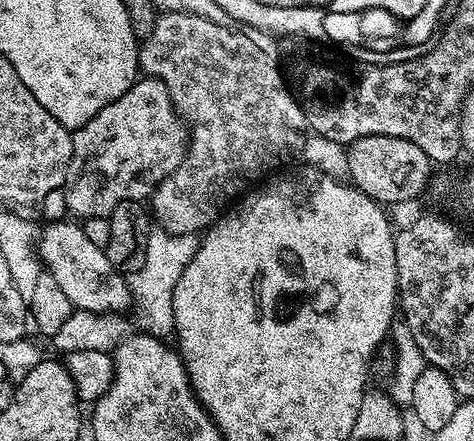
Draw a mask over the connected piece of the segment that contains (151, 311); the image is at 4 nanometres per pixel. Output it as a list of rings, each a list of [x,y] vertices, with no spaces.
[[[152,230],[149,234],[149,246],[145,246],[145,266],[141,270],[130,273],[129,283],[134,307],[139,307],[143,315],[143,324],[152,336],[167,338],[175,331],[173,318],[173,290],[181,274],[185,274],[185,266],[193,262],[193,254],[197,254],[200,237],[174,236],[162,230]]]

